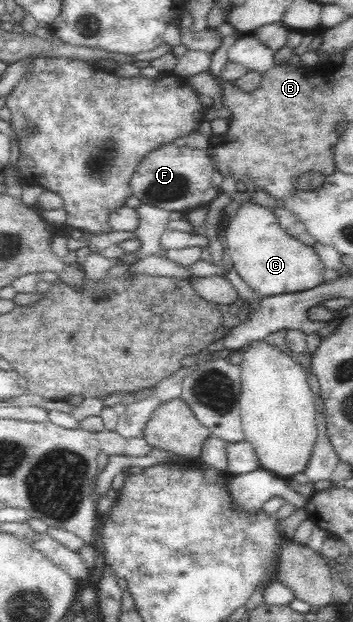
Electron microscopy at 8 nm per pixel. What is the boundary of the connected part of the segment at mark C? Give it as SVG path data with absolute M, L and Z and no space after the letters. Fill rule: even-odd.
M239 195L240 206L226 226L230 258L243 283L260 297L302 292L323 282L325 264L312 245L286 235L271 209L250 203L248 195Z

